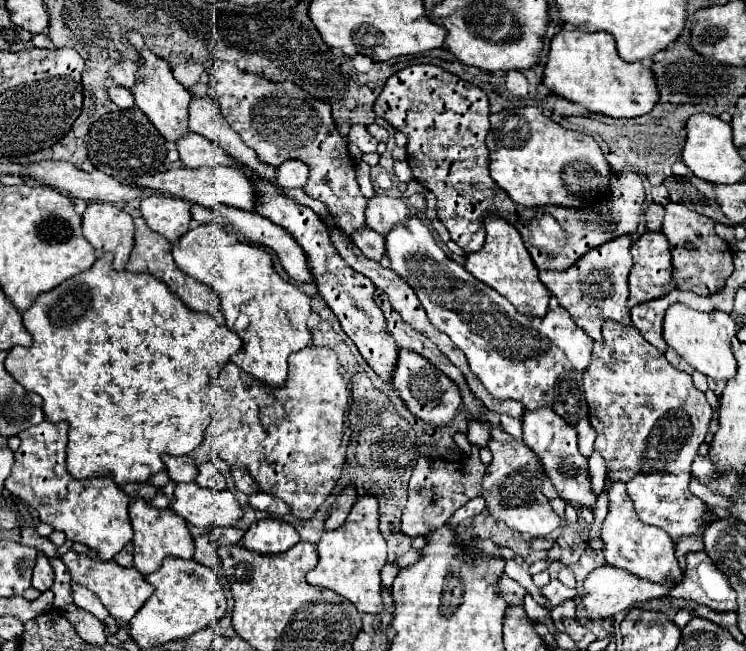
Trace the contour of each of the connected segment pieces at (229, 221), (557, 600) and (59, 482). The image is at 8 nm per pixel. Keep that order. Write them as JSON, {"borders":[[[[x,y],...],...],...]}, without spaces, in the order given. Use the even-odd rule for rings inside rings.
{"borders":[[[[192,204],[192,218],[196,222],[214,222],[214,224],[220,224],[224,228],[230,228],[232,232],[236,232],[240,238],[252,242],[252,244],[258,244],[258,246],[266,246],[270,250],[274,250],[284,266],[284,270],[288,272],[288,276],[296,282],[314,282],[312,280],[312,270],[308,268],[308,260],[304,258],[304,252],[302,248],[296,244],[296,240],[292,240],[292,236],[288,236],[288,232],[284,232],[284,228],[280,228],[278,224],[272,224],[268,218],[256,214],[256,212],[244,212],[244,210],[238,210],[238,208],[230,208],[230,206],[220,206],[218,212],[210,210],[210,208],[204,208],[204,206],[198,206],[198,204]]],[[[550,580],[550,584],[548,584],[548,586],[544,586],[544,588],[542,588],[542,592],[544,592],[544,596],[550,600],[548,610],[550,610],[552,606],[562,604],[564,600],[573,599],[578,596],[578,590],[576,590],[576,588],[566,588],[560,580]]],[[[48,420],[30,426],[28,430],[20,432],[20,448],[14,452],[14,466],[10,476],[4,482],[4,488],[22,498],[26,504],[30,504],[36,512],[38,518],[46,524],[50,524],[54,530],[62,530],[66,534],[66,540],[70,542],[80,542],[94,550],[98,554],[96,560],[100,562],[110,562],[130,540],[132,540],[132,526],[128,518],[128,502],[130,498],[114,484],[112,476],[102,476],[102,478],[88,478],[88,480],[78,480],[68,474],[66,470],[66,444],[68,444],[68,424],[58,422],[52,424]]]]}

